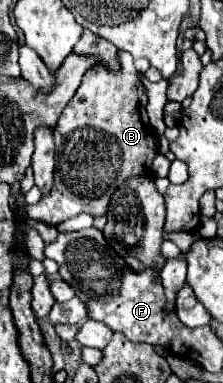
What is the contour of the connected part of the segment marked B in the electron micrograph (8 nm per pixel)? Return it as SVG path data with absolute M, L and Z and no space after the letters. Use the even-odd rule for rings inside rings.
M117 54L121 70L109 74L105 66L93 66L85 72L77 94L69 100L55 126L57 166L55 182L47 196L37 204L25 205L29 218L57 226L63 220L83 212L103 216L113 192L129 178L151 176L151 164L157 156L153 126L145 110L147 96L137 80L137 70L131 54Z

